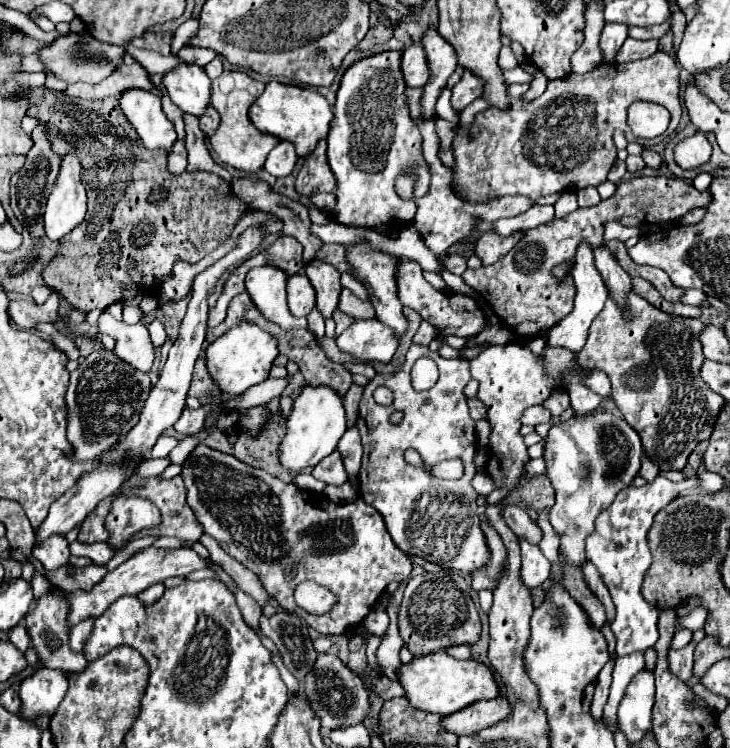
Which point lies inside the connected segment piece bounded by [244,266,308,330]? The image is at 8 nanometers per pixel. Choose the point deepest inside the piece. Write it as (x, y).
(267, 286)

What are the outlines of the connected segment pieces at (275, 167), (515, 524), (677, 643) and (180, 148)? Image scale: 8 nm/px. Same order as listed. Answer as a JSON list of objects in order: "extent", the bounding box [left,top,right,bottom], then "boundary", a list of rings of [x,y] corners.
[{"extent":[264,142,298,178],"boundary":[[[280,142],[270,154],[268,154],[268,160],[264,164],[264,170],[270,172],[272,176],[276,178],[282,178],[282,176],[288,176],[292,170],[294,170],[294,164],[296,164],[298,156],[294,152],[294,146],[290,142]]]},{"extent":[504,506,542,544],"boundary":[[[506,506],[504,508],[504,520],[512,528],[512,532],[518,534],[518,538],[524,538],[532,544],[540,544],[542,530],[534,520],[530,520],[526,510],[522,510],[518,506]]]},{"extent":[670,629,692,649],"boundary":[[[678,629],[672,639],[670,648],[681,649],[686,646],[692,639],[692,632],[686,632],[690,630]]]},{"extent":[167,140,187,175],"boundary":[[[176,140],[176,144],[172,146],[172,154],[168,156],[167,168],[170,173],[180,175],[186,171],[187,150],[184,148],[184,142]]]}]

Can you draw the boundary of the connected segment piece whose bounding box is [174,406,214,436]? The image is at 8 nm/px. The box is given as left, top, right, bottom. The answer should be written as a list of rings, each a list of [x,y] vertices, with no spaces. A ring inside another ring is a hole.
[[[202,406],[198,410],[184,410],[182,416],[178,418],[178,422],[174,424],[176,432],[182,434],[200,434],[204,430],[204,420],[206,420],[206,412],[212,410],[214,406]]]

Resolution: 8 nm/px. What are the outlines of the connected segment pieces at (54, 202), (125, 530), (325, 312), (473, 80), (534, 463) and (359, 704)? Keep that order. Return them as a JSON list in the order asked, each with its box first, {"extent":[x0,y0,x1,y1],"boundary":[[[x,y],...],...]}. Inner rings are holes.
[{"extent":[44,154,86,242],"boundary":[[[64,154],[56,186],[52,186],[52,194],[48,196],[44,212],[46,236],[52,242],[58,242],[84,220],[86,188],[80,180],[80,174],[80,158],[76,158],[76,154]]]},{"extent":[106,498,160,548],"boundary":[[[116,498],[112,510],[106,518],[106,528],[110,532],[110,544],[114,548],[124,548],[128,538],[142,530],[160,524],[160,512],[144,498]]]},{"extent":[304,260,340,318],"boundary":[[[314,260],[304,268],[306,276],[310,278],[314,290],[316,290],[316,308],[320,310],[322,318],[332,318],[332,312],[338,308],[338,296],[340,296],[340,272],[330,266]]]},{"extent":[452,70,482,112],"boundary":[[[464,70],[462,80],[452,88],[452,106],[454,106],[454,110],[460,112],[462,108],[466,108],[480,94],[482,94],[482,80],[476,78],[472,72]]]},{"extent":[526,457,546,480],"boundary":[[[541,457],[530,460],[528,466],[526,467],[526,471],[526,478],[528,478],[528,480],[530,480],[530,478],[534,478],[534,476],[544,474],[546,471],[544,459]]]},{"extent":[304,654,370,730],"boundary":[[[320,654],[316,660],[316,666],[310,670],[304,686],[304,696],[312,708],[312,712],[320,718],[320,724],[324,730],[338,730],[344,726],[362,724],[364,718],[370,712],[370,700],[368,692],[362,684],[362,680],[338,660],[334,654]]]}]

